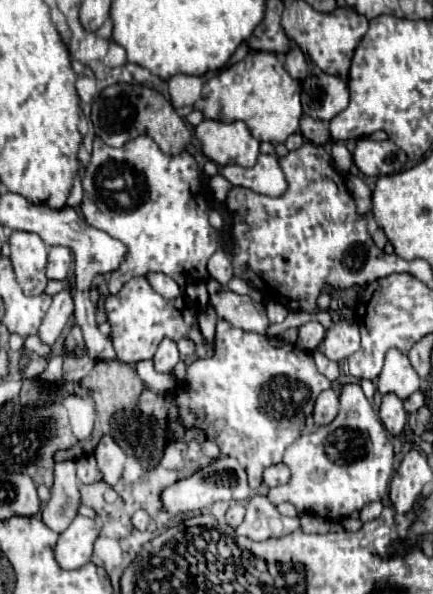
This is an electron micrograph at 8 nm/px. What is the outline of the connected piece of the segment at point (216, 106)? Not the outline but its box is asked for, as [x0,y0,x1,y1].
[195,51,303,145]

